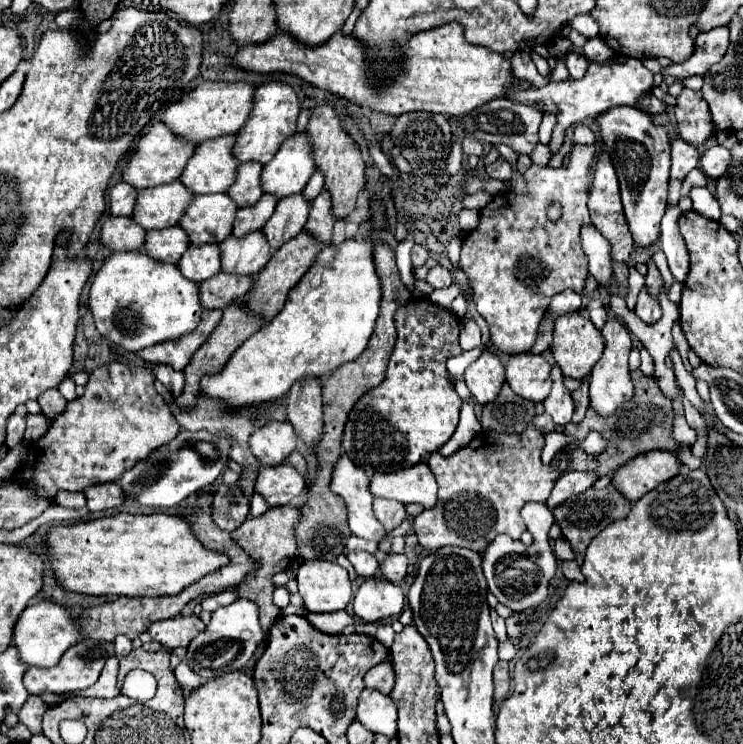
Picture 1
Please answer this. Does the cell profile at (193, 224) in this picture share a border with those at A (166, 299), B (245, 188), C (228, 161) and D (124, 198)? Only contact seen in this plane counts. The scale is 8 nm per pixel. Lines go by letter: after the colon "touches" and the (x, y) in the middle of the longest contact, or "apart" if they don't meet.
A: apart
B: touches (232, 199)
C: touches (210, 193)
D: apart

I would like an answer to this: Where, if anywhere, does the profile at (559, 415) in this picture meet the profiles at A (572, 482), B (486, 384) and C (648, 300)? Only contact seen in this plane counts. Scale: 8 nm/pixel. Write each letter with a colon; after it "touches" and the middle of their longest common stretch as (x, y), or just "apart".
A: apart
B: apart
C: apart

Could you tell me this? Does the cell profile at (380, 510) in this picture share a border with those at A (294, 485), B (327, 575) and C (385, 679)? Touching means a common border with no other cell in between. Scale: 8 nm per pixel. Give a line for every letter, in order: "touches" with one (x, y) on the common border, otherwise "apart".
A: apart
B: apart
C: apart

